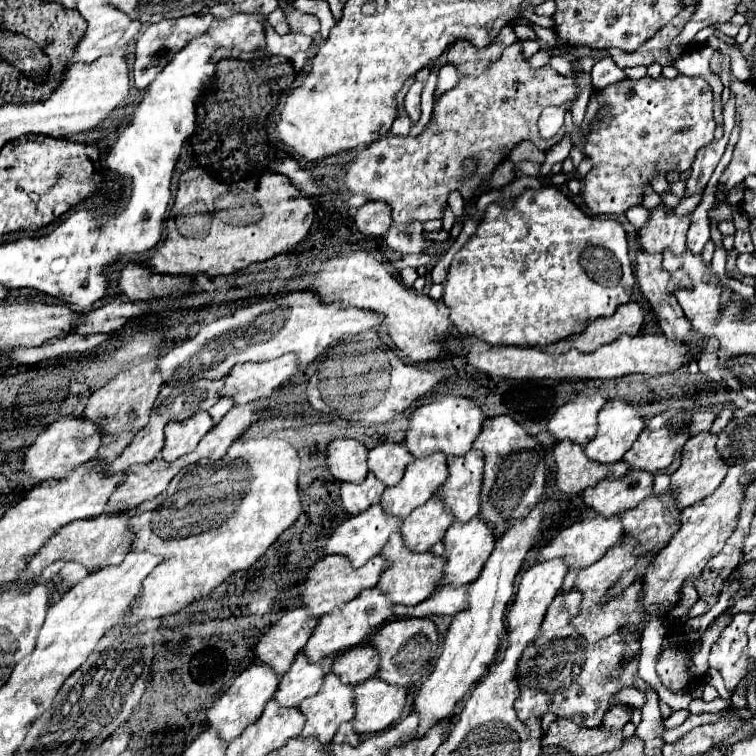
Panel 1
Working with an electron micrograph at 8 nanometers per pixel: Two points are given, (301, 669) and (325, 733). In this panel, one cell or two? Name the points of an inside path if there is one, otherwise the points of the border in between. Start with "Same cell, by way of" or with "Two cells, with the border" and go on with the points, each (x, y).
Two cells, with the border (299, 708), (299, 705), (304, 700), (307, 700), (307, 697), (312, 697), (319, 692), (319, 689), (323, 686), (326, 674)

